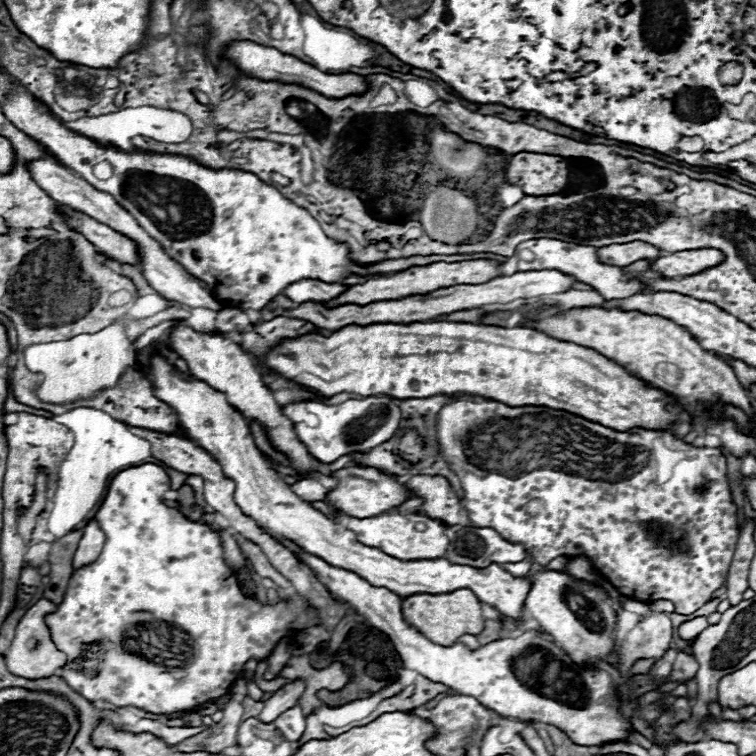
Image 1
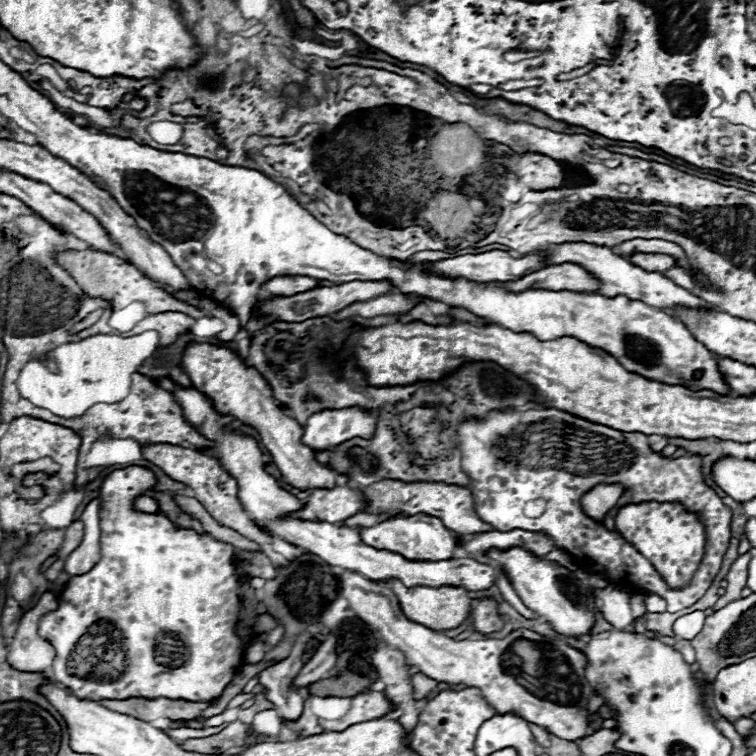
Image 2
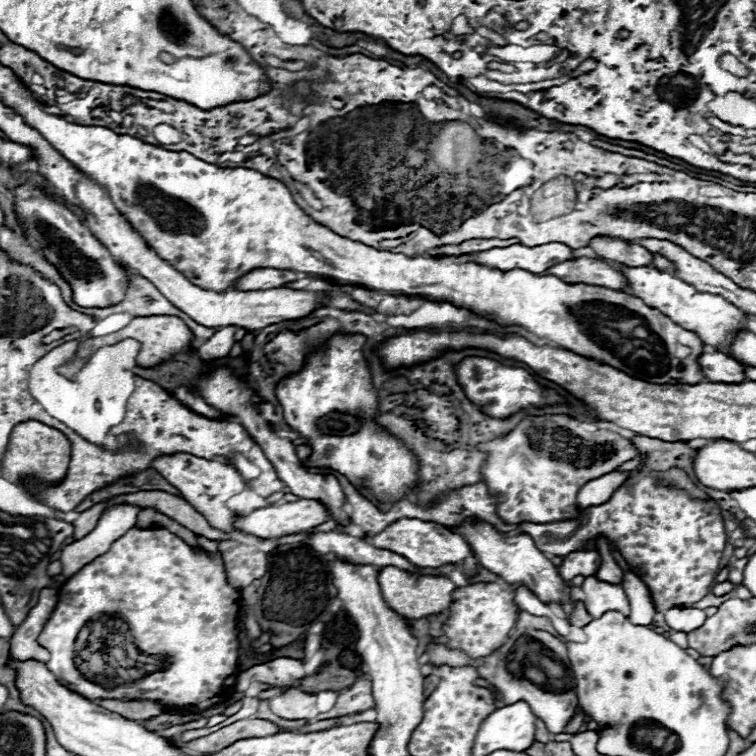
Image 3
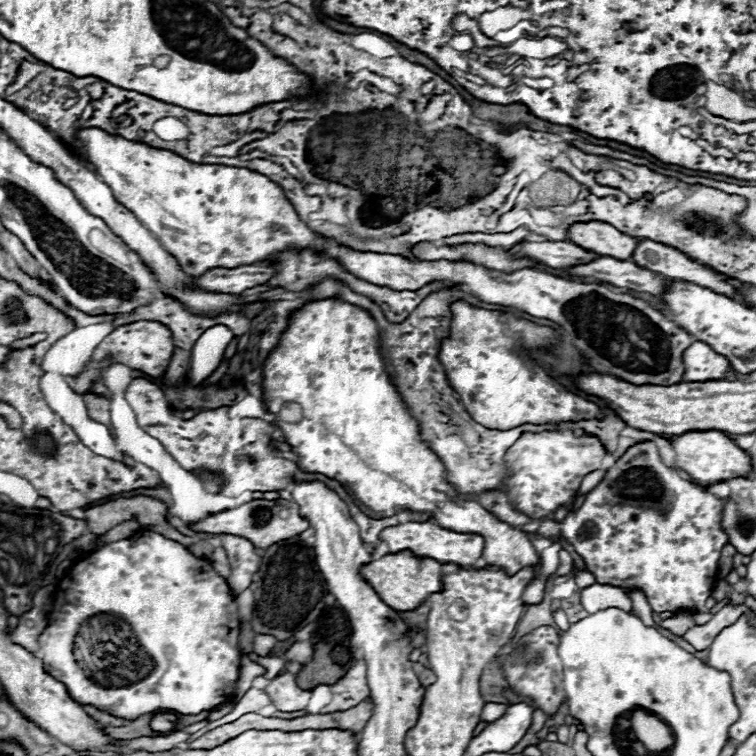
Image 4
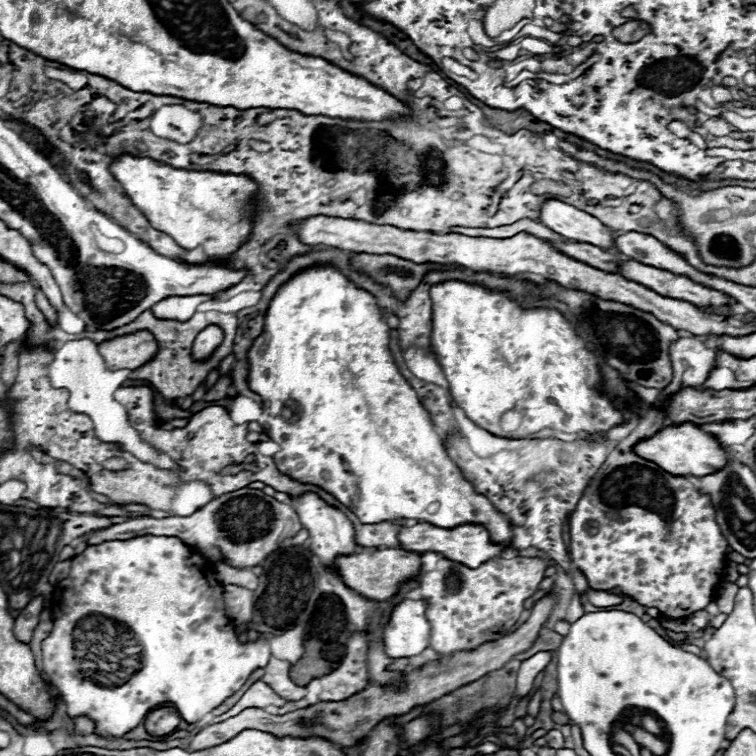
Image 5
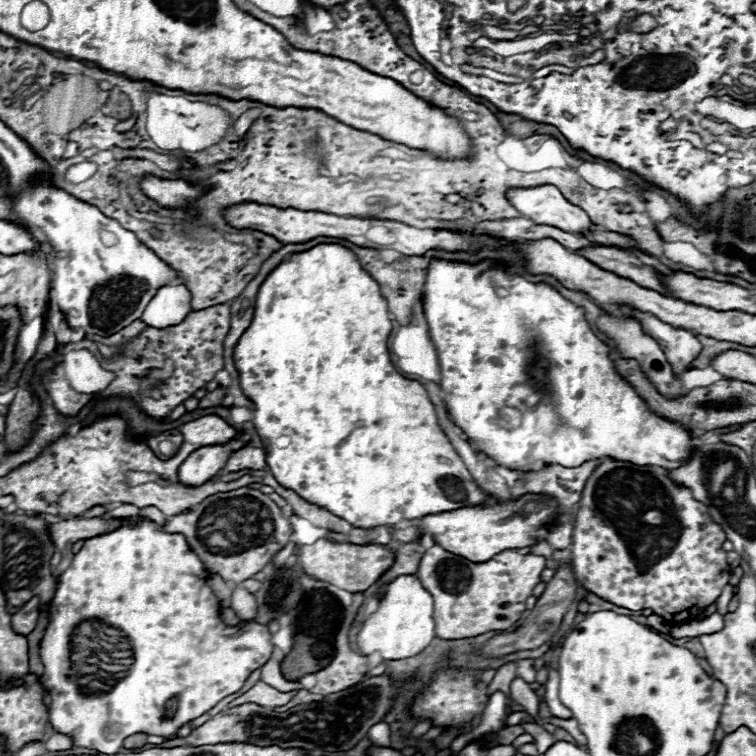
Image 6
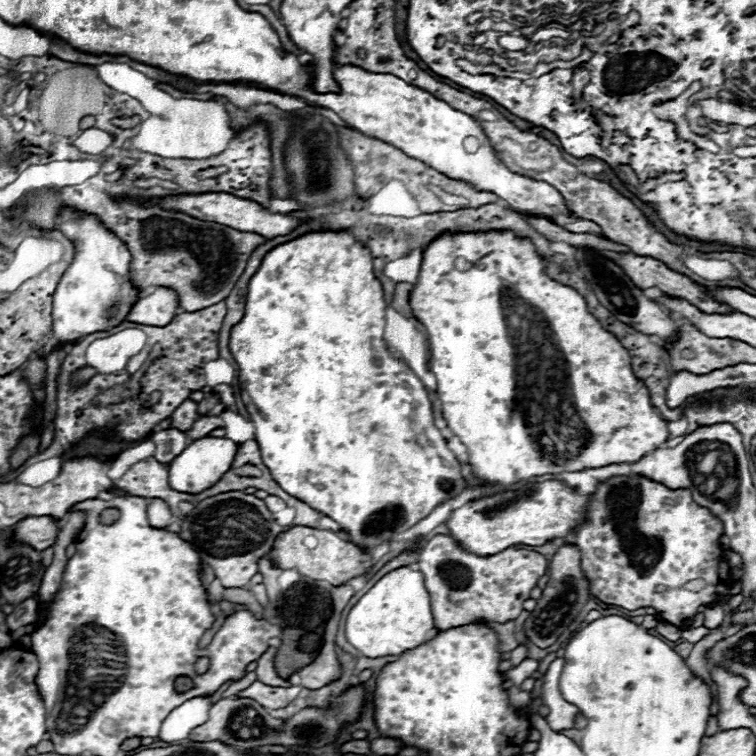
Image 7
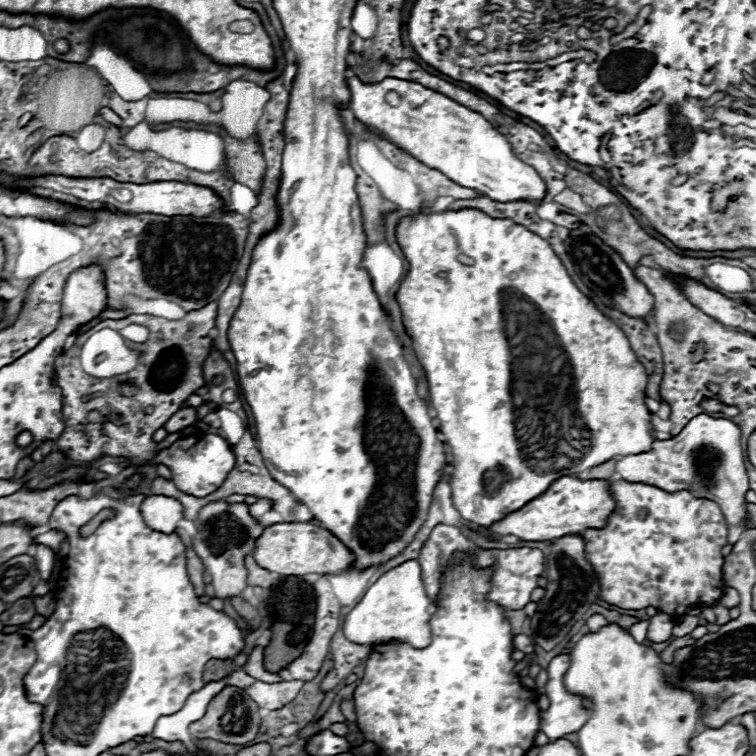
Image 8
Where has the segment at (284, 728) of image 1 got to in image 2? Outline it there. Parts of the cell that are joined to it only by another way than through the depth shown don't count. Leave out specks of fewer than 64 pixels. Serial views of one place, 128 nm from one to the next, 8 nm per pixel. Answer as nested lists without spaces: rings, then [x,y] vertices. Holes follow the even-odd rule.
[[[309,633],[300,635],[286,658],[258,674],[260,684],[268,690],[266,698],[276,706],[282,718],[286,720],[298,720],[304,710],[304,700],[300,690],[292,690],[294,676],[302,670],[301,660],[307,642],[312,638]]]

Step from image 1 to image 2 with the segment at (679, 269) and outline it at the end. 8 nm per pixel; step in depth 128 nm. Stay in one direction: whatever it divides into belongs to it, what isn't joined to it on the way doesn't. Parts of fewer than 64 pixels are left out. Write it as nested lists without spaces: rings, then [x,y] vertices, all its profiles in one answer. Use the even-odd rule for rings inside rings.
[[[634,254],[630,262],[646,268],[646,272],[666,272],[676,266],[676,260],[666,254]]]

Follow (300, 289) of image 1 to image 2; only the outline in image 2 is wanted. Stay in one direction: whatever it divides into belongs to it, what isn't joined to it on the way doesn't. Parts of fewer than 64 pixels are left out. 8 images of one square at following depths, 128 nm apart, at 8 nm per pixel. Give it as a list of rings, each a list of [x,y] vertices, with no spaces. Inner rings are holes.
[[[278,276],[268,280],[262,286],[262,294],[278,294],[278,296],[294,296],[298,292],[308,292],[320,286],[320,280],[310,276]]]

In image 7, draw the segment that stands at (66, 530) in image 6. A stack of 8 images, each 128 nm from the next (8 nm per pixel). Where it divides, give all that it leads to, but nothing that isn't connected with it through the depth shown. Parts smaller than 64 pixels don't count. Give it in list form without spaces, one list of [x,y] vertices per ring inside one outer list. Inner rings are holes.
[[[32,516],[32,518],[26,518],[22,522],[16,524],[16,542],[22,542],[22,544],[30,544],[32,548],[50,548],[54,542],[56,542],[56,536],[58,536],[58,520],[52,518],[52,516]]]

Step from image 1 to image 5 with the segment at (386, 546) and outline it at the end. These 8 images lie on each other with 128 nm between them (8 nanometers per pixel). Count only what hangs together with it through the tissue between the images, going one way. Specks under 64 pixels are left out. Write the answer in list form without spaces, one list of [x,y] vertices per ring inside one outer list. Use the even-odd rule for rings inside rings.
[[[420,522],[416,526],[402,526],[398,532],[400,548],[412,550],[412,552],[438,552],[448,560],[466,564],[468,568],[478,568],[486,560],[498,556],[502,552],[502,546],[490,542],[490,534],[480,524],[462,524],[456,528],[438,528],[430,522]]]

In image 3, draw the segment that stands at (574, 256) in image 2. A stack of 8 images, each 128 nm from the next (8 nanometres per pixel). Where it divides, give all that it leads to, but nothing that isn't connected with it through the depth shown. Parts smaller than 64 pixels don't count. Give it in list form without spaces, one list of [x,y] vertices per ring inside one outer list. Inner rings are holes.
[[[616,264],[616,268],[628,280],[626,292],[646,300],[646,304],[650,304],[652,308],[658,308],[660,312],[666,312],[666,316],[670,316],[670,320],[674,320],[676,324],[682,324],[682,328],[690,328],[692,332],[698,332],[700,340],[704,344],[716,348],[716,350],[728,352],[728,346],[732,344],[736,332],[746,328],[744,312],[740,308],[736,308],[734,304],[730,304],[728,300],[724,300],[722,296],[718,296],[718,294],[698,292],[694,286],[682,282],[680,278],[670,276],[666,272],[660,272],[658,268],[652,268],[652,266],[630,268],[630,266],[624,266],[624,264]]]

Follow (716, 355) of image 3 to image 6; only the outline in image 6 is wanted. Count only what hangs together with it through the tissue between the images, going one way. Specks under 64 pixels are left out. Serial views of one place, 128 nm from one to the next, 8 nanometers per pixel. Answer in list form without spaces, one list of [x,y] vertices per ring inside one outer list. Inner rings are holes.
[[[620,308],[620,314],[630,314],[636,316],[642,322],[642,328],[646,334],[650,334],[652,338],[658,340],[660,348],[666,354],[666,360],[670,362],[670,366],[674,368],[676,376],[682,376],[686,370],[692,368],[692,362],[698,358],[698,354],[702,352],[702,344],[698,342],[698,338],[690,332],[690,330],[682,330],[682,328],[674,328],[670,324],[660,322],[656,316],[646,314],[646,312],[638,312],[632,308]]]

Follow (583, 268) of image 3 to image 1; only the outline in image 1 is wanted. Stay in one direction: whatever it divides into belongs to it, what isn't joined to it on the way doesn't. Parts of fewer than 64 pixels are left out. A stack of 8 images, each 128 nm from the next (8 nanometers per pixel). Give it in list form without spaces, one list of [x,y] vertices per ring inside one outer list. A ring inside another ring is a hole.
[[[528,270],[528,272],[516,272],[512,276],[498,276],[492,278],[484,284],[458,284],[450,288],[440,288],[430,294],[416,294],[416,296],[406,296],[400,300],[380,300],[380,302],[370,302],[366,306],[358,304],[344,304],[336,308],[324,308],[322,304],[314,302],[304,302],[298,308],[286,310],[284,314],[288,318],[296,320],[306,320],[312,322],[320,330],[330,330],[334,328],[346,328],[346,324],[410,324],[410,322],[430,322],[436,320],[438,316],[452,314],[458,310],[470,310],[470,308],[484,308],[490,304],[510,304],[514,300],[530,300],[530,298],[540,298],[540,296],[550,296],[550,294],[560,294],[566,292],[572,286],[574,278],[566,276],[558,270]]]

